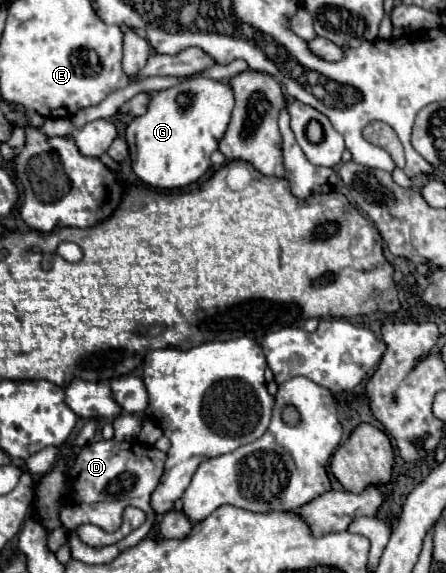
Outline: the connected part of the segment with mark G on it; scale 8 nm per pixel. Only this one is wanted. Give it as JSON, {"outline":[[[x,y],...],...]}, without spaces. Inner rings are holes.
{"outline":[[[192,77],[176,87],[158,91],[150,99],[150,107],[142,117],[134,117],[126,129],[132,170],[138,179],[156,189],[182,189],[198,181],[210,167],[210,155],[218,149],[218,143],[228,127],[230,113],[234,107],[234,95],[230,87],[222,81],[212,81],[204,77]]]}

